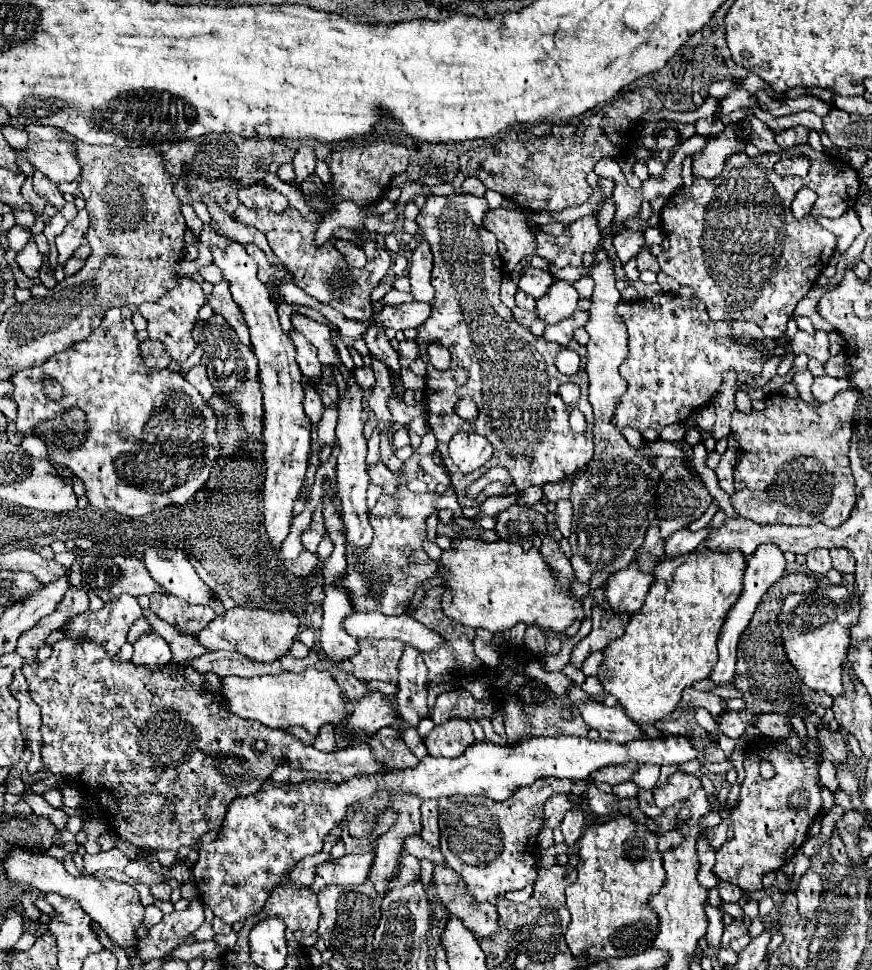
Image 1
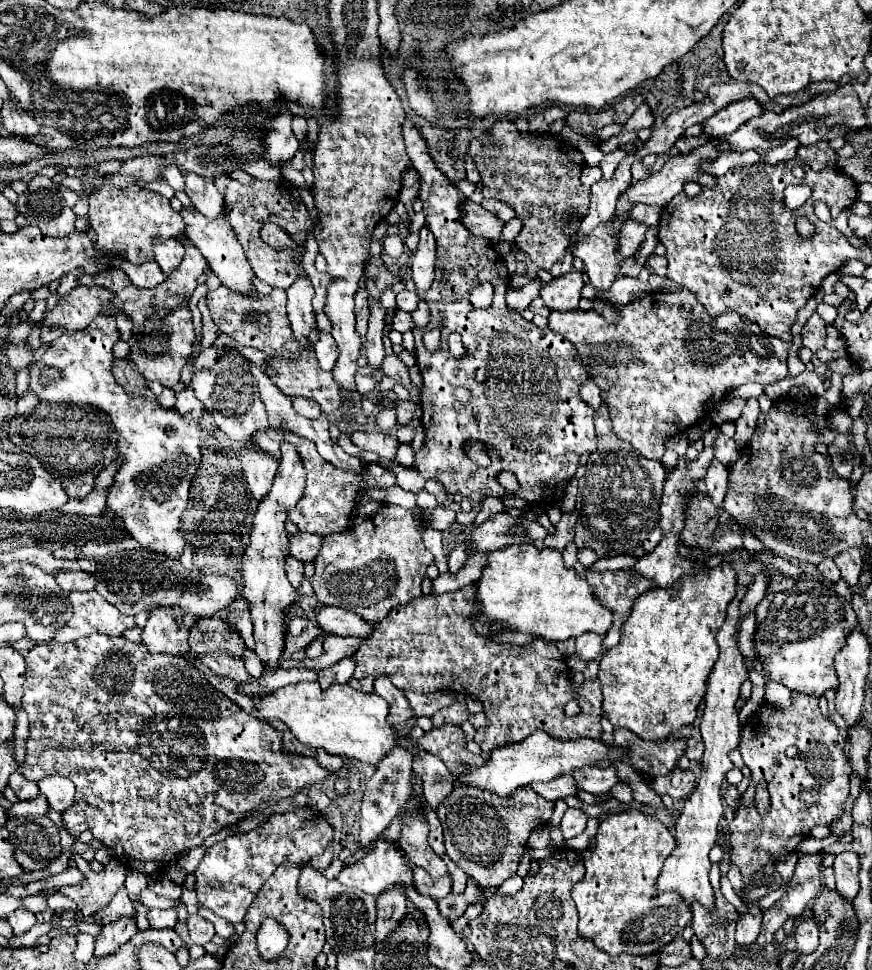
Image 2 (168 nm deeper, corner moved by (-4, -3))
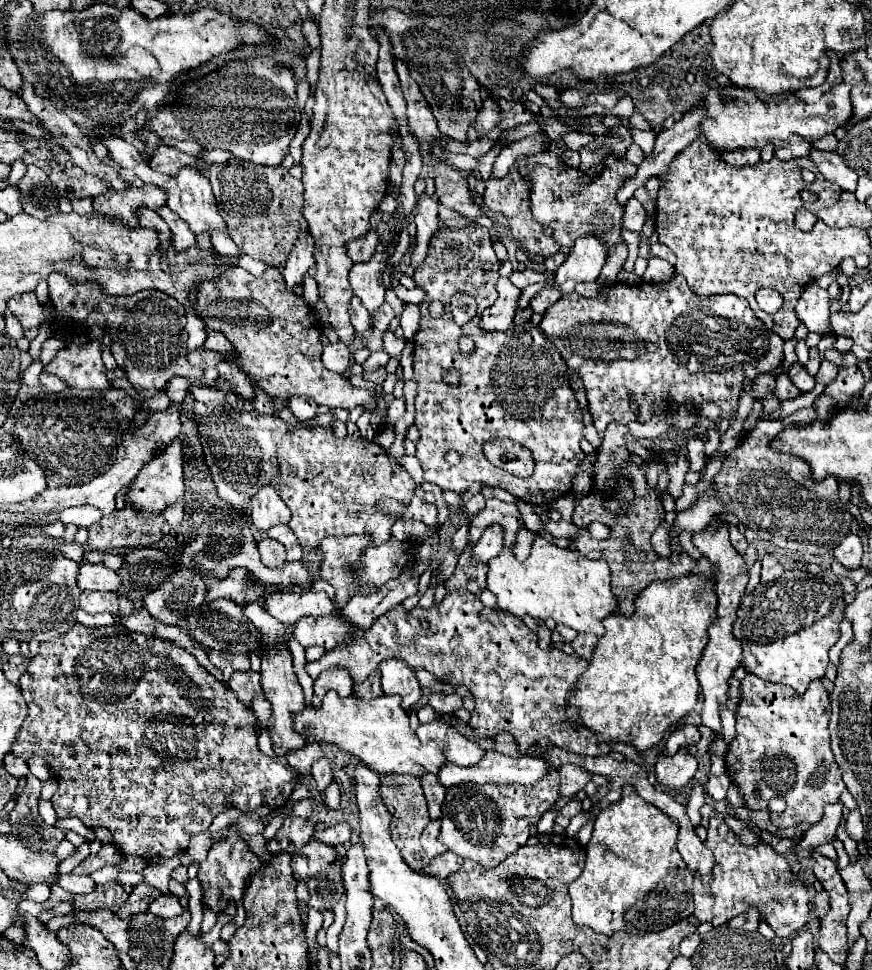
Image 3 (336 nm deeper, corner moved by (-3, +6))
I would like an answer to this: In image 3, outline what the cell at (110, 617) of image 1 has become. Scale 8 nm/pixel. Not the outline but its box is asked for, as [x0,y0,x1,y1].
[81,591,117,613]

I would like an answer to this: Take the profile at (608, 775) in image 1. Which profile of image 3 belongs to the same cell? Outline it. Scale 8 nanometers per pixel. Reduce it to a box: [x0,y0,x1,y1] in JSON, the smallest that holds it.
[559,763,593,797]

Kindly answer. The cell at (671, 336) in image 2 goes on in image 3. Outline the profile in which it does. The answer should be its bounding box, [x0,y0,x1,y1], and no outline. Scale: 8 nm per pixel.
[539,273,783,433]

